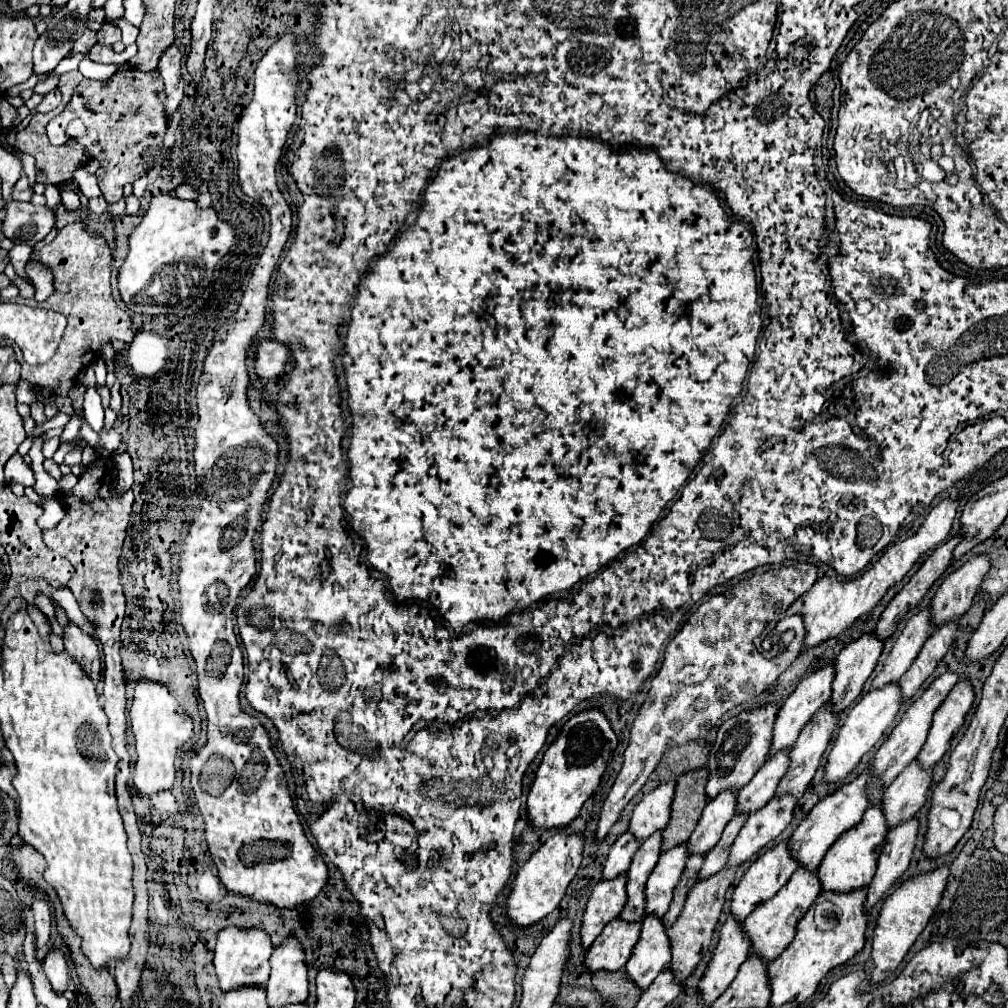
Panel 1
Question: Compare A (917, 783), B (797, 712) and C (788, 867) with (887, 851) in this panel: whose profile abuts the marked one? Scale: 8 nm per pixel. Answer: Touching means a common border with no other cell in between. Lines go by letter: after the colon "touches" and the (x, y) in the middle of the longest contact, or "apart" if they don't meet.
A: touches (903, 821)
B: apart
C: apart

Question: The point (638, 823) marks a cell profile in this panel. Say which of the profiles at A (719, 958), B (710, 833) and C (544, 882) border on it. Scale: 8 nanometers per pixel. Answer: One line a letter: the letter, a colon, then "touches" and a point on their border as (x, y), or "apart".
A: apart
B: apart
C: apart

